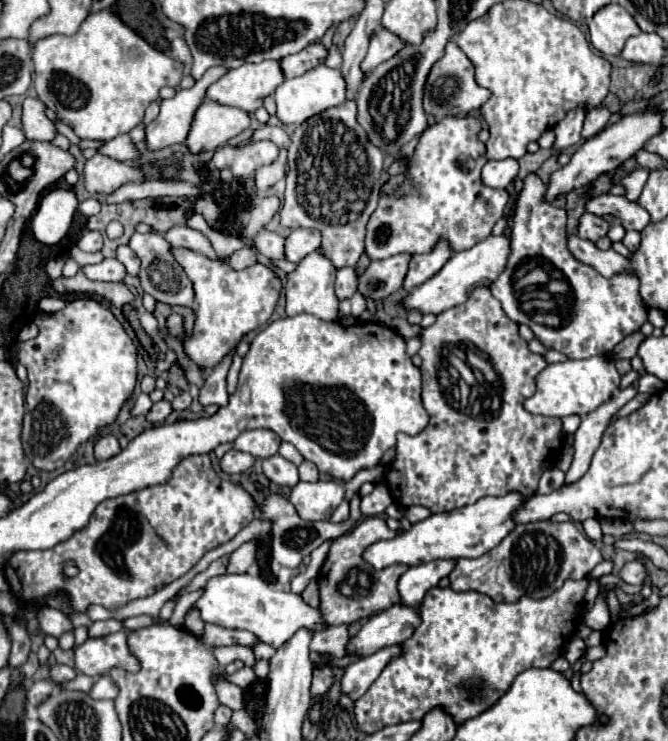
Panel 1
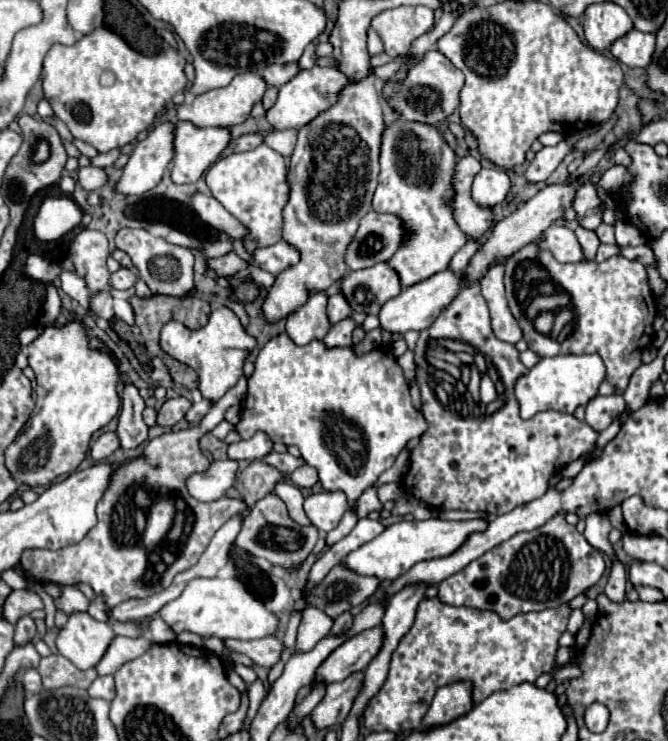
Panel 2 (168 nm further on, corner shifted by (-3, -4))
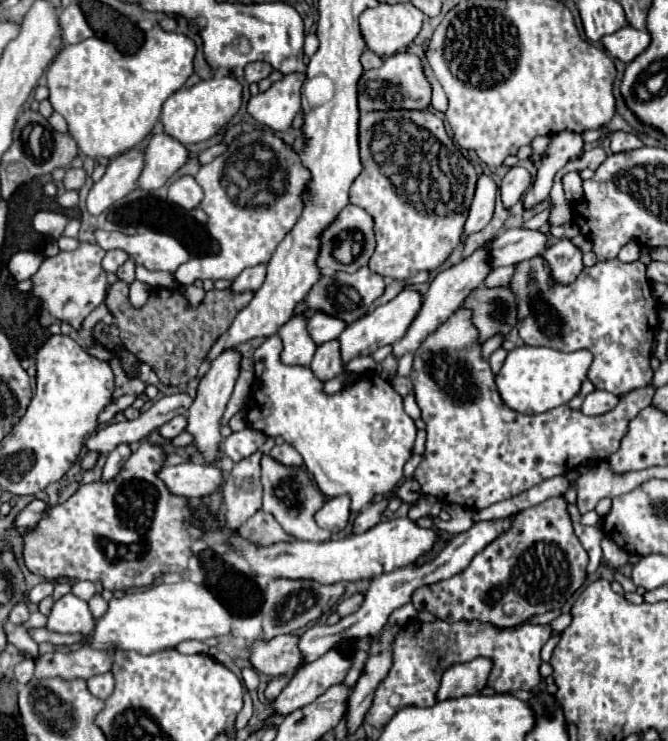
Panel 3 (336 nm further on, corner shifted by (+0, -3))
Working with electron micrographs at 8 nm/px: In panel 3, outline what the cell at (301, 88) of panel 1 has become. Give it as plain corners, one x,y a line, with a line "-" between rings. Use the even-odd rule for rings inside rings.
289,73
275,81
267,91
253,95
247,101
247,113
261,125
273,131
291,127
293,117
301,109
301,85
305,73

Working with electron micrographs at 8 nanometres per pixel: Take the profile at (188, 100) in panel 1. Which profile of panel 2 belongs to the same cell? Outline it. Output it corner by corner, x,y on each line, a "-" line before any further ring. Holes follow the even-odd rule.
166,120
154,128
138,146
132,150
128,164
124,166
118,192
122,194
144,194
160,184
164,170
172,162
172,134
176,124

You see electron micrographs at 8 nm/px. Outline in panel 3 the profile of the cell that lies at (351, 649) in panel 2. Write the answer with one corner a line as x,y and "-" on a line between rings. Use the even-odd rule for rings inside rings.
331,649
323,657
313,663
303,665
289,681
289,685
275,697
273,711
277,715
289,715
299,707
313,703
319,695
323,695
331,685
343,681
349,671
349,657
339,649

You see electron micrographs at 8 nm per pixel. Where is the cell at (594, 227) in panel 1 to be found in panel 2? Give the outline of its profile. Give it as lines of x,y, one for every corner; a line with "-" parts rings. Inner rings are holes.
578,226
578,228
576,228
576,238
578,238
578,242
580,242
582,250
584,250
584,256
586,256
586,258
594,258
594,256
596,256
596,250
598,250
598,246
600,246
600,240
598,240
596,232

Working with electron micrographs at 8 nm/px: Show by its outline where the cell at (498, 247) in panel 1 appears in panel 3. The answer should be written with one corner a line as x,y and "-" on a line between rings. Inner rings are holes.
401,291
395,299
391,299
385,305
379,305
375,311
371,311
369,315
357,319
355,323
347,325
345,331
339,335
339,349
341,349
341,361
349,363
351,359
359,357
359,355
371,355
375,349
383,347
383,345
393,345
397,343
407,327
411,325
413,317
419,313
421,307
421,293
417,291

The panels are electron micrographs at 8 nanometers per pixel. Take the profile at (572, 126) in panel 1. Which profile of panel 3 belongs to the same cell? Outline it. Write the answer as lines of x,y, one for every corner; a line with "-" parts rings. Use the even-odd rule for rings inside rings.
517,165
511,167
499,185
499,195
501,195
503,207
511,209
517,201
521,201
521,197
525,195
525,191
529,189
531,183
533,183
533,177
529,175
529,171
525,167
517,167

